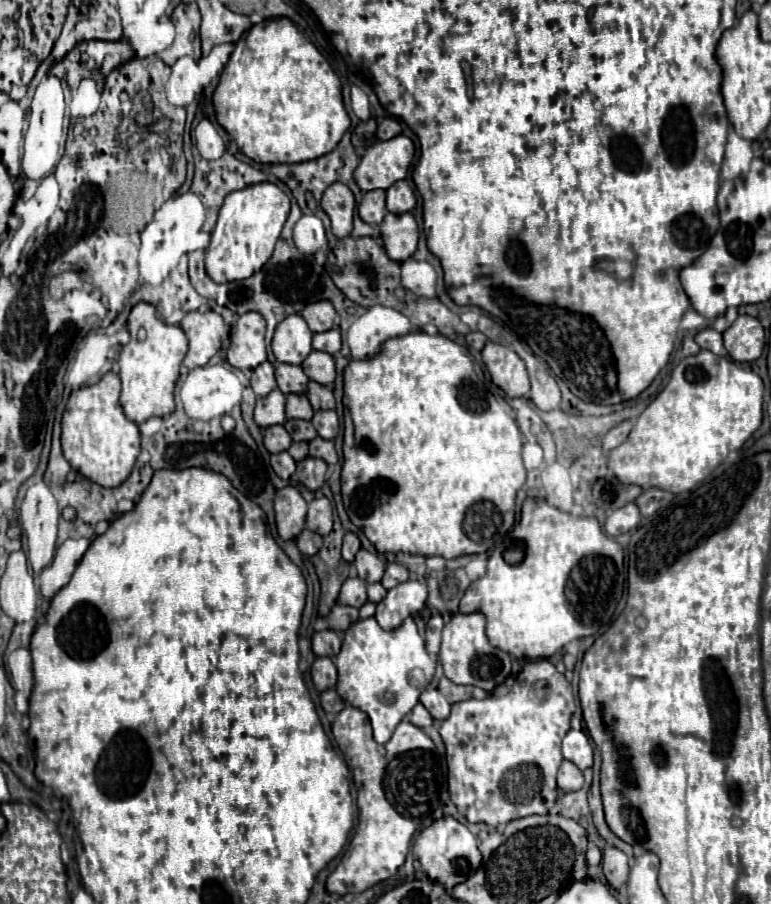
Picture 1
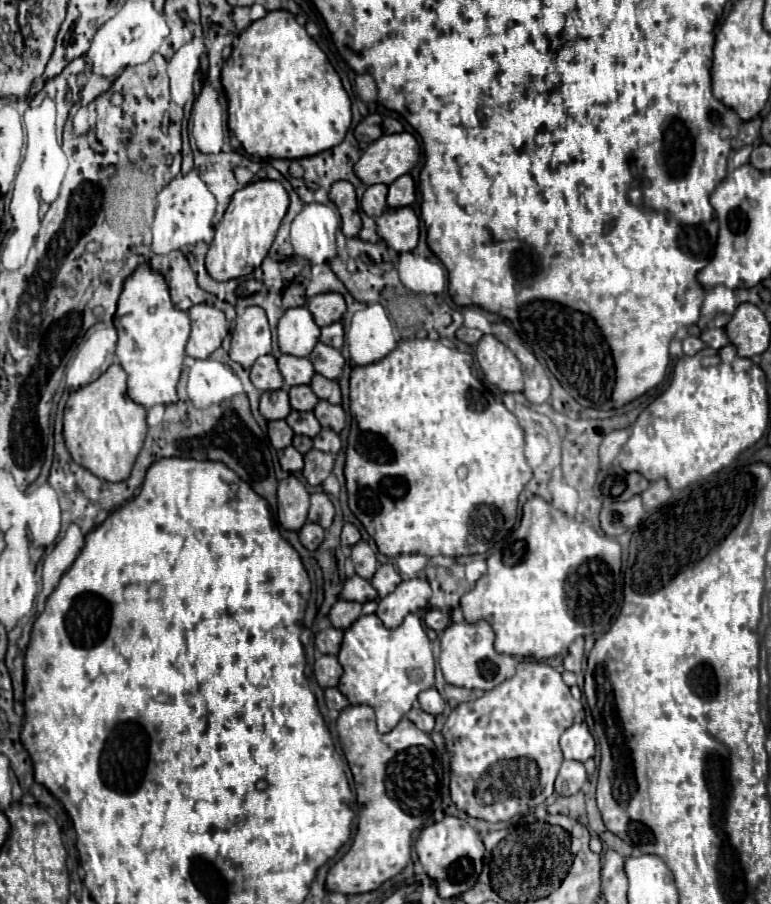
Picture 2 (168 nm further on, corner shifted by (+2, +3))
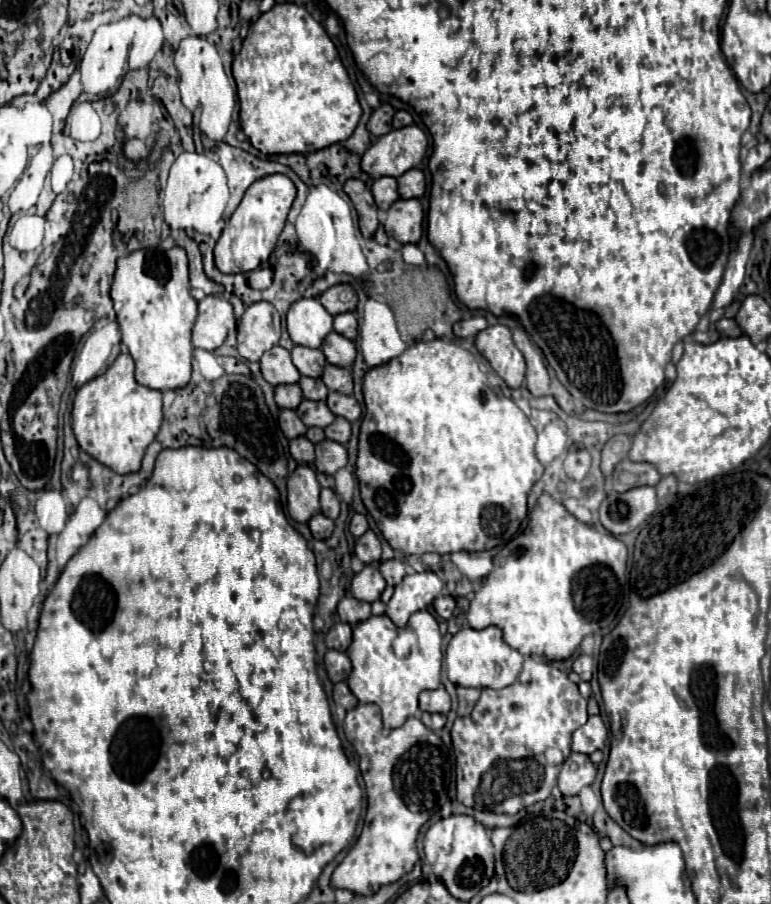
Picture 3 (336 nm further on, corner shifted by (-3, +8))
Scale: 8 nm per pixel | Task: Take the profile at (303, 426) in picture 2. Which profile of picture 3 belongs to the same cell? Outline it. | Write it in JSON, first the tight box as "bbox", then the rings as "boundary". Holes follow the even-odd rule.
{"bbox":[297,400,335,428],"boundary":[[[303,400],[297,408],[299,412],[299,418],[303,420],[305,426],[319,426],[319,428],[325,428],[329,426],[335,416],[331,414],[331,410],[327,408],[325,402],[313,402],[313,400]]]}

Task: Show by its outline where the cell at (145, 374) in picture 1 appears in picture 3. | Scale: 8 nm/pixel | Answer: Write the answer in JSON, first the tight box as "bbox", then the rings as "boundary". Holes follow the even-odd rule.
{"bbox":[111,248,197,392],"boundary":[[[183,248],[139,250],[119,260],[111,298],[117,312],[121,342],[135,360],[135,380],[159,392],[179,390],[191,378],[191,328],[197,318],[197,300],[189,294],[187,256]]]}

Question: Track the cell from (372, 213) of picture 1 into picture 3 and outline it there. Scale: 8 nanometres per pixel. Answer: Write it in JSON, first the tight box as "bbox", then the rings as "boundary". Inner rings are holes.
{"bbox":[373,178,397,210],"boundary":[[[379,178],[373,182],[373,198],[375,198],[375,204],[379,210],[387,210],[397,198],[397,180],[395,178]]]}

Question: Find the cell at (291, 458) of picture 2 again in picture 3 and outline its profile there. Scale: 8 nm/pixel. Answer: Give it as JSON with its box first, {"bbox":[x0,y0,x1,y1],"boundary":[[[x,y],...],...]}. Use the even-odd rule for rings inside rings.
{"bbox":[289,436,315,464],"boundary":[[[299,436],[299,438],[291,440],[289,442],[289,452],[291,452],[293,460],[297,460],[301,464],[313,464],[313,460],[315,460],[313,444],[305,436]]]}

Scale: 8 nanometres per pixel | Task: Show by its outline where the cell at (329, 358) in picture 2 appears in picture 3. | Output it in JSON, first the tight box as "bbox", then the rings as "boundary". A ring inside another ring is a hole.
{"bbox":[321,332,355,368],"boundary":[[[331,332],[325,336],[321,350],[325,354],[325,360],[339,368],[351,368],[355,360],[355,344],[337,332]]]}

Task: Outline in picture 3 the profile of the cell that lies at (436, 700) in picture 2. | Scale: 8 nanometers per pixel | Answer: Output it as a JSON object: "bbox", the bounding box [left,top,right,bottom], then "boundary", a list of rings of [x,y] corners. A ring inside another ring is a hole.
{"bbox":[419,686,451,714],"boundary":[[[439,686],[435,690],[423,690],[419,694],[419,710],[447,714],[449,708],[451,708],[451,698],[443,686]]]}

